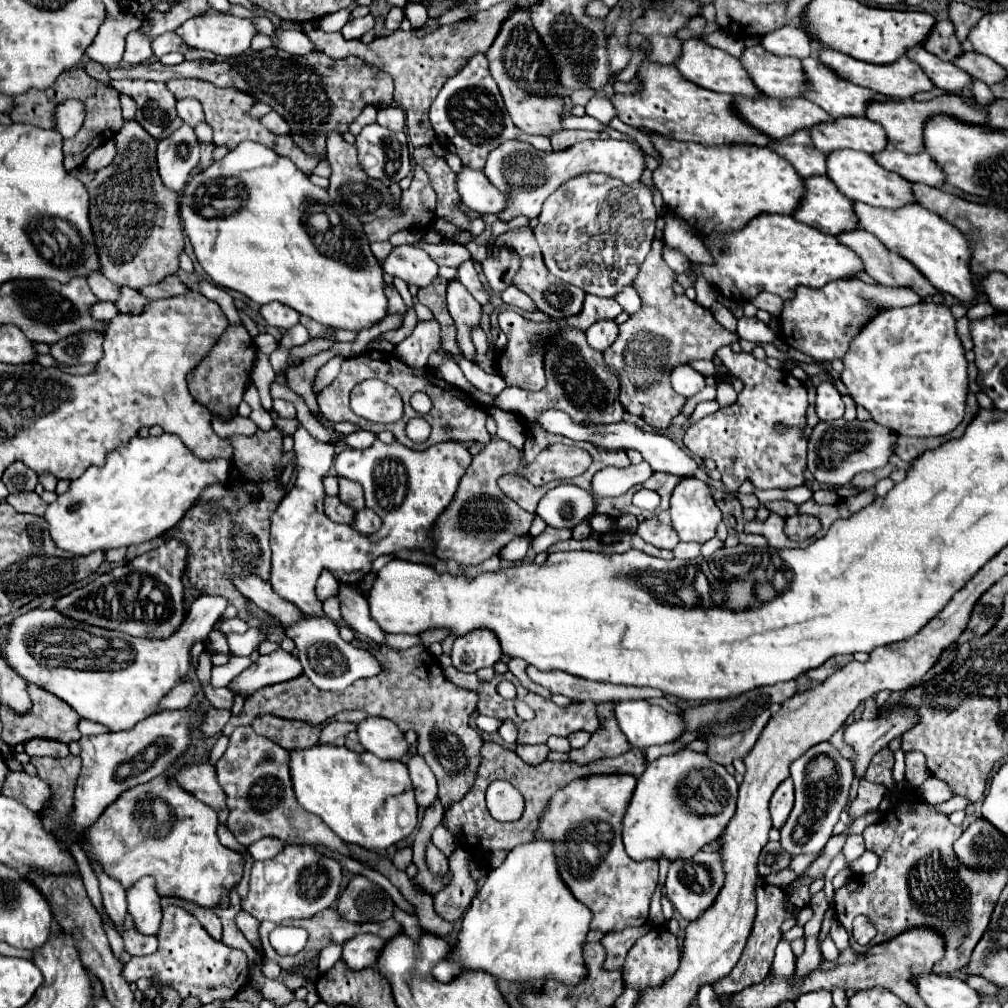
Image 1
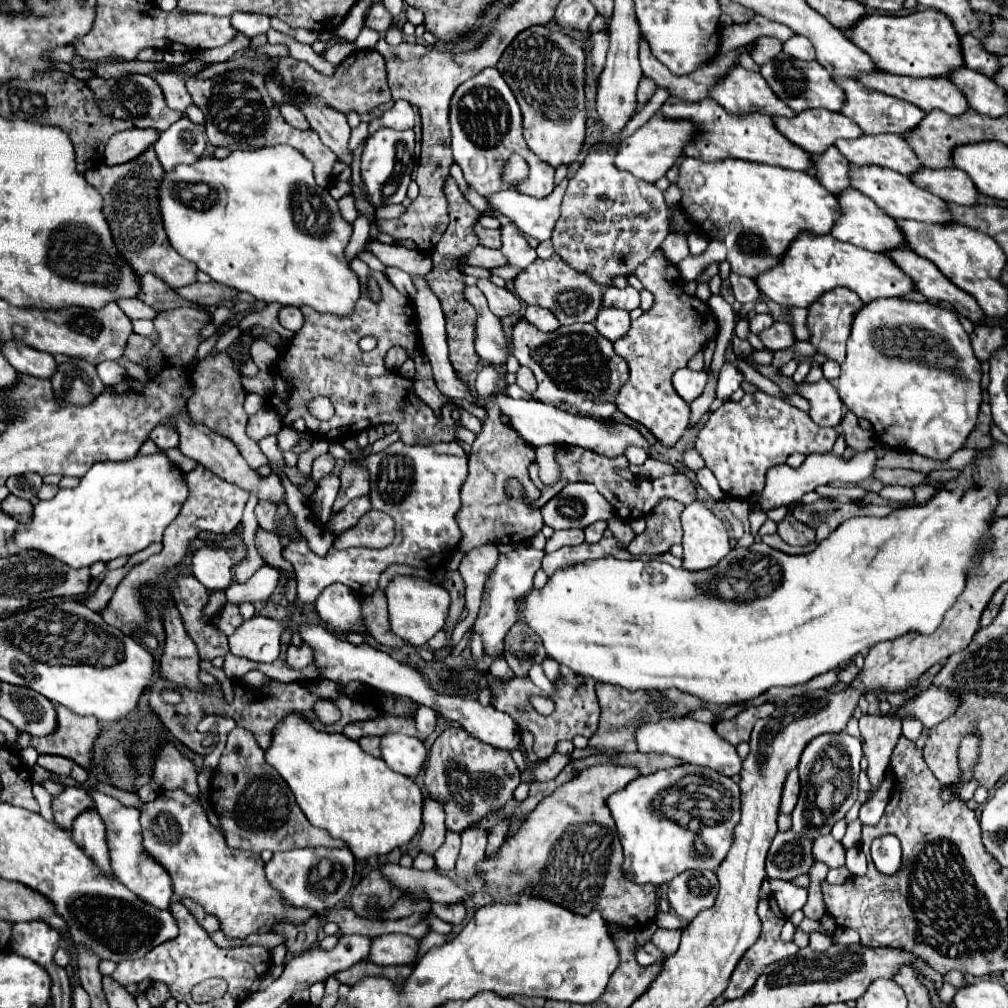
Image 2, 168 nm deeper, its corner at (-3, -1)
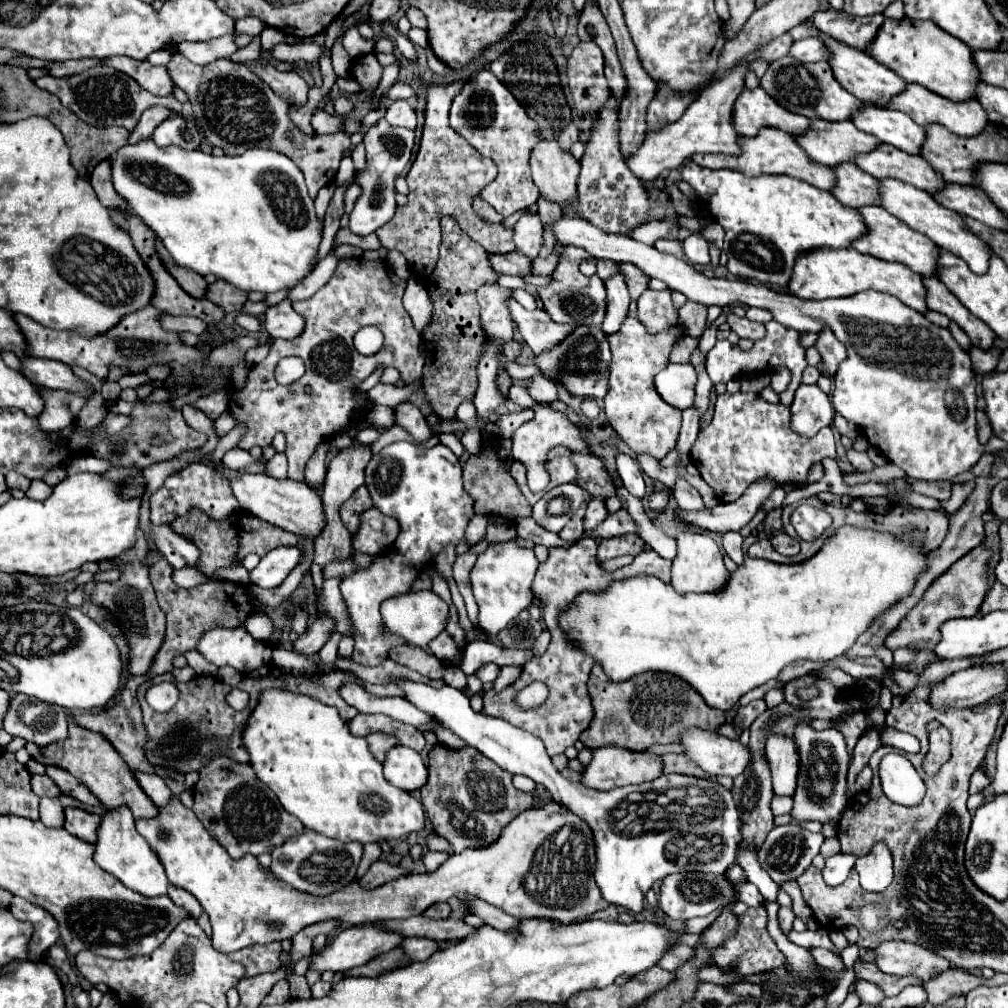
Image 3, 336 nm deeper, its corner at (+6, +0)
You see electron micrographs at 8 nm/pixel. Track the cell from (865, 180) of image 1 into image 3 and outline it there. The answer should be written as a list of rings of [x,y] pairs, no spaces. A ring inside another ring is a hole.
[[[882,179],[880,181],[880,197],[882,197],[882,207],[896,215],[898,219],[902,219],[908,227],[924,233],[926,237],[930,237],[938,247],[954,253],[956,257],[964,259],[968,263],[968,267],[978,273],[984,275],[988,271],[988,259],[990,259],[990,245],[986,241],[982,241],[980,237],[976,237],[968,225],[964,223],[962,215],[958,215],[956,211],[950,211],[946,207],[942,207],[932,195],[928,195],[926,191],[920,191],[912,185],[900,183],[898,179]]]

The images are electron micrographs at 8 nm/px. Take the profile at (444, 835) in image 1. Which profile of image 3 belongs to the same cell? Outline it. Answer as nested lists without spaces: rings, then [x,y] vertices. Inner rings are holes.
[[[430,851],[424,855],[424,865],[426,865],[426,871],[436,871],[444,861],[448,859],[448,855],[444,853],[436,853],[436,851]]]

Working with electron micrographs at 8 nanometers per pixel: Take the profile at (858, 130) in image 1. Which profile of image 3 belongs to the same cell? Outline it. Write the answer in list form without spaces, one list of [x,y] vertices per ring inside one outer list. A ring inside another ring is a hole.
[[[882,143],[876,151],[870,151],[868,155],[860,155],[860,159],[854,159],[854,163],[876,179],[892,177],[902,183],[910,183],[930,195],[946,187],[942,175],[938,175],[924,157],[908,155],[886,143]]]

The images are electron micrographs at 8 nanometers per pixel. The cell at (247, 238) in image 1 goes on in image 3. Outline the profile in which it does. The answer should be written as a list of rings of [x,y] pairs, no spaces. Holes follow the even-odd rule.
[[[140,139],[138,143],[128,143],[128,145],[120,147],[116,153],[110,155],[108,161],[110,161],[110,167],[112,167],[112,185],[114,185],[116,193],[162,239],[164,247],[170,251],[170,255],[174,257],[174,261],[178,265],[194,269],[200,275],[214,273],[220,279],[226,279],[226,281],[234,283],[236,287],[244,289],[244,291],[264,291],[264,293],[274,293],[278,289],[294,287],[300,279],[304,279],[312,271],[312,263],[316,259],[318,245],[320,245],[320,239],[322,239],[322,225],[316,217],[314,201],[306,191],[304,175],[298,171],[294,161],[288,159],[286,155],[282,155],[278,151],[270,151],[270,149],[248,149],[244,155],[238,155],[238,157],[228,157],[228,155],[214,157],[214,155],[208,155],[200,149],[188,151],[188,149],[182,149],[182,147],[176,147],[176,145],[156,147],[156,143],[152,139]]]

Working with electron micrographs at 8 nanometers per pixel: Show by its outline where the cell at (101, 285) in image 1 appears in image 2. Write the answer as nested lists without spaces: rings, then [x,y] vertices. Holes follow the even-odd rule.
[[[119,298],[119,300],[117,300],[117,306],[119,306],[129,318],[147,318],[147,320],[151,320],[151,318],[157,314],[157,310],[149,308],[147,304],[141,304],[137,298]]]

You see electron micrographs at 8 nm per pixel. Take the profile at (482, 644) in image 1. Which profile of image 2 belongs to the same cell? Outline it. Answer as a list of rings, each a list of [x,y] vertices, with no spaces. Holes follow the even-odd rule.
[[[517,546],[513,552],[499,556],[497,566],[493,568],[485,582],[483,602],[473,624],[473,632],[481,636],[483,650],[487,656],[499,658],[503,654],[503,638],[509,632],[509,628],[517,622],[517,602],[533,586],[533,576],[541,566],[543,556],[545,556],[543,550],[535,550],[531,546]]]

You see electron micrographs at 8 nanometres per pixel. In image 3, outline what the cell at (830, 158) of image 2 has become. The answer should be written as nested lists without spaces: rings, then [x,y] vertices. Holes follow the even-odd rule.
[[[844,163],[844,167],[834,167],[838,185],[834,187],[832,195],[848,205],[848,207],[866,207],[866,205],[880,205],[880,181],[868,173],[864,173],[854,163]]]

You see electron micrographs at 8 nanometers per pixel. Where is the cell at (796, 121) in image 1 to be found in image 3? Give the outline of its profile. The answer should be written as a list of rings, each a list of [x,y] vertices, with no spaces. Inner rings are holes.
[[[814,119],[812,131],[796,137],[796,141],[814,161],[828,167],[854,161],[856,155],[874,151],[878,145],[882,145],[880,139],[856,129],[852,121],[828,123],[820,119]]]

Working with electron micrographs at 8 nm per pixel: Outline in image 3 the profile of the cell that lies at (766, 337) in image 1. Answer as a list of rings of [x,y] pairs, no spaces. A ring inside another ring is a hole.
[[[750,307],[750,309],[746,311],[746,317],[748,317],[750,321],[768,323],[768,321],[772,319],[772,313],[768,313],[768,311],[766,311],[766,309],[762,309],[762,307]]]

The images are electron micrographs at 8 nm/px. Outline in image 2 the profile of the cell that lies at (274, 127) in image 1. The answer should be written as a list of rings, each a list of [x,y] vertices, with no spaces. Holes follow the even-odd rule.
[[[283,104],[281,106],[281,116],[285,116],[289,120],[289,124],[299,128],[299,130],[307,130],[309,128],[309,122],[303,116],[303,112],[297,106],[293,106],[293,104]]]

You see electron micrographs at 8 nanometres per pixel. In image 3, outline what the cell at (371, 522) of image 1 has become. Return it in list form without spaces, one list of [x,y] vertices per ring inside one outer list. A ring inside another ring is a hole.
[[[372,507],[364,511],[360,533],[354,535],[352,547],[368,555],[382,555],[394,545],[398,531],[400,525],[396,523],[396,519],[382,515],[376,507]]]

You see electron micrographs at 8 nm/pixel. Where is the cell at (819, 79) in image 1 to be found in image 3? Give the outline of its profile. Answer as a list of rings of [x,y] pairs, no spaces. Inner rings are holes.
[[[864,107],[864,111],[852,117],[852,123],[864,133],[870,133],[910,155],[920,155],[926,139],[924,127],[916,125],[908,115],[894,109],[880,111],[880,107]]]

